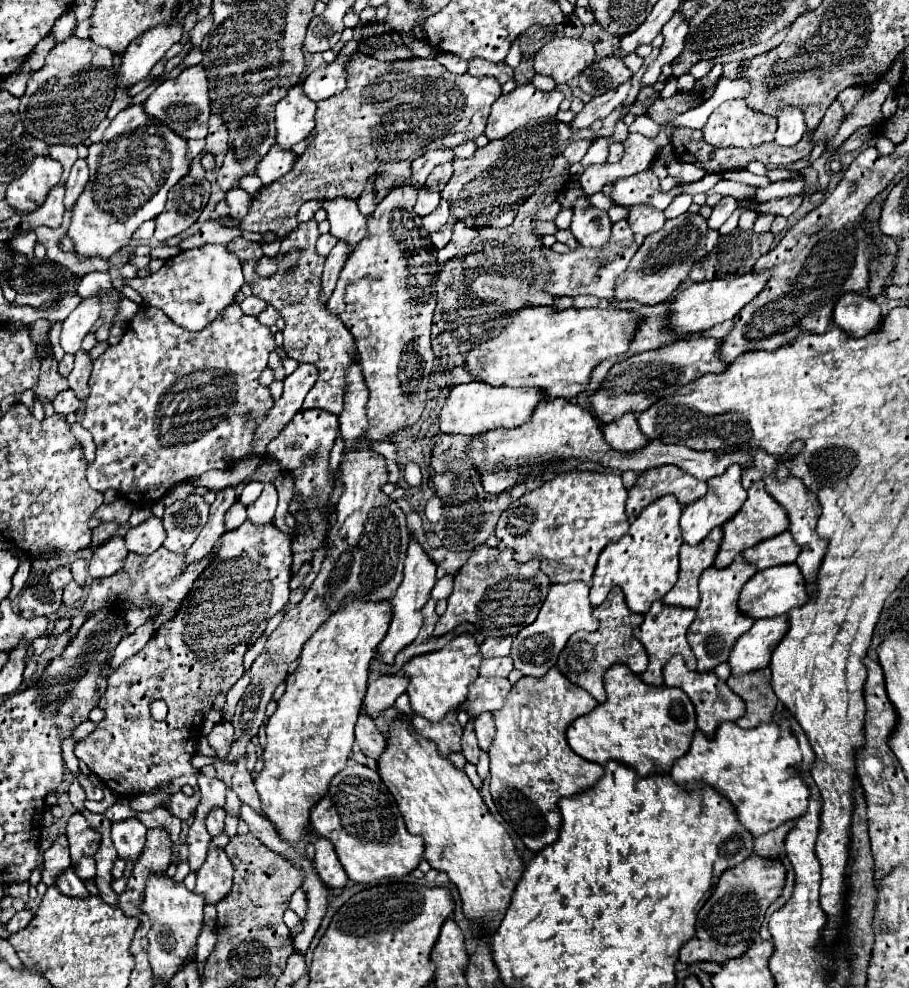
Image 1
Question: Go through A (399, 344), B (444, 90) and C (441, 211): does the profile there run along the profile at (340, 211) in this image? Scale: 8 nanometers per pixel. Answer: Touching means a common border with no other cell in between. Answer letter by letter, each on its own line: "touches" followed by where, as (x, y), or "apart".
A: touches (362, 238)
B: touches (339, 197)
C: apart

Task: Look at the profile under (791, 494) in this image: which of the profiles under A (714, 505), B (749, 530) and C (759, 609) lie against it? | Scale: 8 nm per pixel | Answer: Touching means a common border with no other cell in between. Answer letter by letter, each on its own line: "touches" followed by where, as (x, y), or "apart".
A: touches (741, 479)
B: touches (774, 499)
C: touches (802, 577)

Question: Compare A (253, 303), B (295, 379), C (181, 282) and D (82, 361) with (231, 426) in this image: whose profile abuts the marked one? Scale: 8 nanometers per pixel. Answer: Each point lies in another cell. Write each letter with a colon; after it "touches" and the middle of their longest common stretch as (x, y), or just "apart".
A: touches (246, 313)
B: touches (252, 440)
C: touches (182, 326)
D: touches (88, 381)

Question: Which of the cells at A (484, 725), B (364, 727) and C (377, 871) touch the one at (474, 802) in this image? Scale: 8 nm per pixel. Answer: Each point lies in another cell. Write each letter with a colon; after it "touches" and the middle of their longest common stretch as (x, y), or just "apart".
A: apart
B: touches (384, 750)
C: touches (400, 813)

